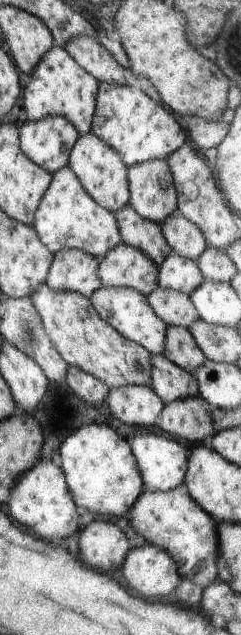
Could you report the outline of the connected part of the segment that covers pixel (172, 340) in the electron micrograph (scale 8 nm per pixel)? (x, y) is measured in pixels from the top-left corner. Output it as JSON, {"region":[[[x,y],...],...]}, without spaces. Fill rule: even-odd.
{"region":[[[167,325],[162,353],[170,362],[194,376],[207,359],[189,329],[181,326]]]}

